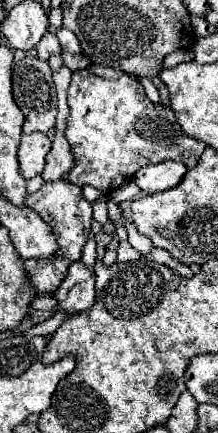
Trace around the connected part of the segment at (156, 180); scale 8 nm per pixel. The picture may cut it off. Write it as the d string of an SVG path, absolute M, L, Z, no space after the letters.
M162 161L162 163L156 163L156 165L142 167L134 175L134 181L142 191L158 193L158 191L166 191L166 189L172 189L174 185L178 185L182 181L184 173L186 173L184 163Z

